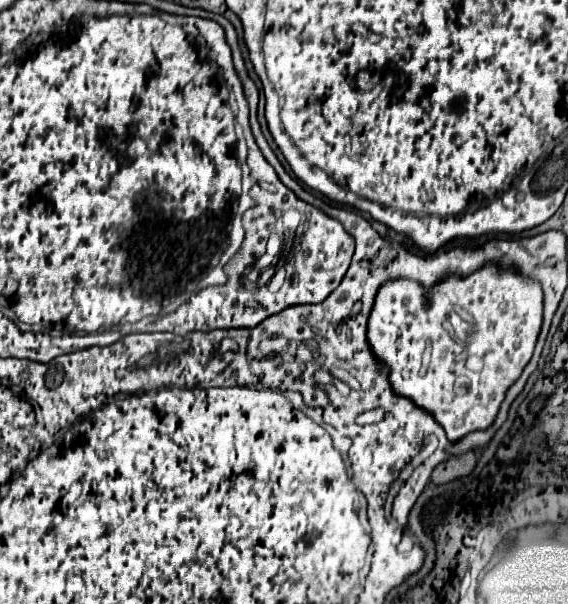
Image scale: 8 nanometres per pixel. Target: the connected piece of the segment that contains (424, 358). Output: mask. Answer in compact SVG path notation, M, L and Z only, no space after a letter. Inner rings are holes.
M487 264L467 278L447 278L443 284L435 286L431 290L429 308L425 304L425 294L423 300L419 300L417 284L411 284L409 280L391 280L391 284L383 284L369 316L367 338L373 352L387 362L395 392L429 410L445 428L449 440L459 440L471 430L481 430L493 424L507 388L519 378L521 370L533 356L535 340L541 330L541 318L543 292L539 284L519 276L513 270L499 272L493 264ZM473 354L483 360L483 370L479 372L465 366L467 358Z

